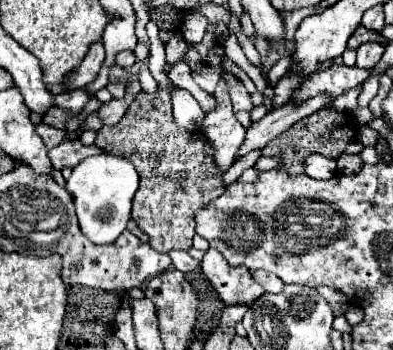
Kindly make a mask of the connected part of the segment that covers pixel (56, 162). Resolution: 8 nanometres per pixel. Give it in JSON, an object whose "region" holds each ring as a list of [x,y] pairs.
{"region":[[[78,139],[60,143],[58,147],[48,151],[48,157],[50,157],[50,163],[54,169],[76,167],[82,159],[86,159],[90,155],[102,155],[102,151],[94,144],[91,146],[82,145]]]}

